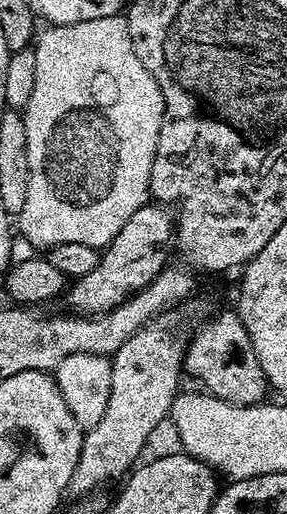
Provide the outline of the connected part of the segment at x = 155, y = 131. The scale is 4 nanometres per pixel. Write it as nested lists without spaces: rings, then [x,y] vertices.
[[[118,17],[101,20],[85,20],[74,22],[68,26],[52,25],[47,31],[38,35],[33,46],[37,56],[37,80],[33,83],[33,96],[29,96],[27,109],[22,111],[25,120],[25,136],[27,137],[27,155],[29,156],[29,196],[25,196],[25,208],[21,208],[18,219],[23,221],[23,234],[35,246],[50,248],[57,244],[89,244],[96,248],[107,246],[125,228],[125,220],[133,216],[141,207],[148,205],[151,193],[151,169],[153,156],[157,152],[157,140],[161,132],[163,119],[163,97],[157,80],[137,60],[137,52],[133,52],[131,37],[127,31],[126,21]]]

